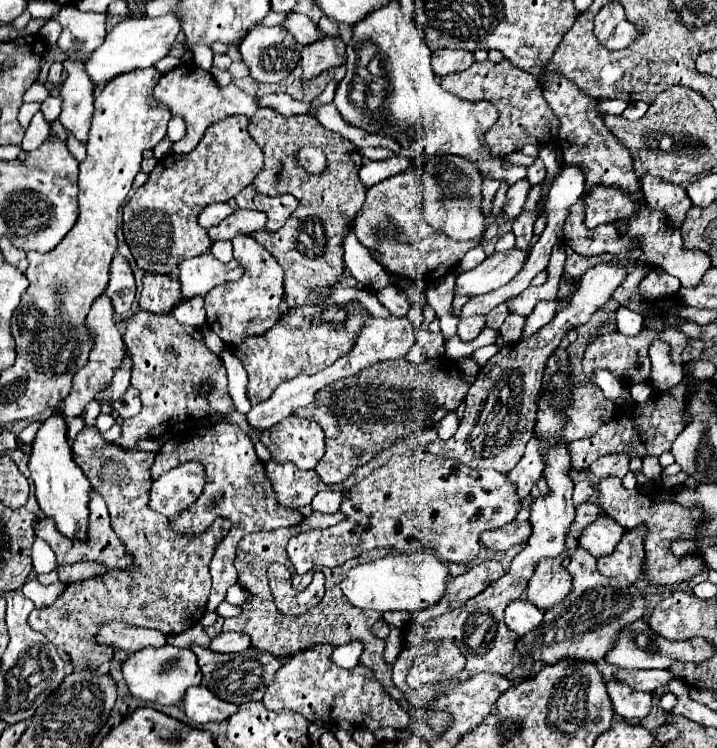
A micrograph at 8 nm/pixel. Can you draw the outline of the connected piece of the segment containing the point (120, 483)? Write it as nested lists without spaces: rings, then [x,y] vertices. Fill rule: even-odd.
[[[95,426],[83,428],[77,434],[77,438],[71,444],[71,452],[73,452],[73,460],[77,462],[77,466],[89,478],[91,488],[107,502],[111,528],[123,540],[123,544],[133,554],[135,564],[137,564],[137,568],[131,570],[131,572],[109,570],[109,574],[105,574],[105,578],[93,578],[93,582],[75,582],[73,586],[67,586],[65,594],[61,594],[61,598],[57,598],[57,602],[53,602],[51,606],[33,610],[29,614],[29,626],[35,632],[41,632],[49,642],[53,642],[57,646],[57,650],[67,652],[75,670],[83,670],[83,668],[97,668],[103,662],[113,660],[113,650],[101,648],[101,646],[93,646],[93,634],[97,634],[97,630],[105,622],[123,620],[123,622],[127,622],[131,626],[153,628],[153,630],[159,630],[163,634],[179,634],[179,632],[185,632],[187,628],[191,628],[193,624],[197,624],[201,620],[201,616],[205,614],[205,606],[207,606],[207,598],[209,598],[209,590],[211,590],[209,562],[213,558],[215,546],[229,532],[231,522],[225,520],[225,526],[223,526],[223,522],[219,518],[201,536],[179,536],[179,534],[173,534],[173,530],[169,530],[169,518],[149,510],[149,506],[147,506],[149,486],[153,482],[151,474],[149,474],[149,468],[151,468],[151,464],[155,460],[153,452],[121,450],[120,447],[103,440]]]

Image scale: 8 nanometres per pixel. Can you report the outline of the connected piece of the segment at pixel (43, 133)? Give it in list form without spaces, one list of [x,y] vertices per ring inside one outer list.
[[[37,112],[37,114],[33,116],[33,120],[31,120],[27,132],[25,132],[25,138],[23,138],[23,142],[21,142],[21,150],[27,152],[27,154],[33,152],[33,150],[37,150],[37,148],[45,142],[49,130],[51,130],[51,128],[49,128],[49,124],[45,122],[43,114]]]

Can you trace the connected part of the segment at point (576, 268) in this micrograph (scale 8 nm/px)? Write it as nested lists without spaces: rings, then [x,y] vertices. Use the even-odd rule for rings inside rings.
[[[567,250],[567,260],[565,260],[565,266],[563,266],[563,272],[565,272],[565,276],[569,276],[573,280],[579,280],[587,272],[587,268],[593,268],[597,264],[607,264],[607,262],[613,262],[611,254],[585,258],[585,256],[575,254],[573,250]]]

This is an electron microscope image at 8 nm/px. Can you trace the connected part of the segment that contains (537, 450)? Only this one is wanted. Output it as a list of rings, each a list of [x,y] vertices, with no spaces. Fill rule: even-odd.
[[[531,436],[527,442],[525,454],[519,460],[519,464],[507,474],[511,482],[517,484],[517,490],[521,490],[521,498],[527,498],[533,484],[541,478],[543,468],[545,468],[545,458],[543,458],[543,444],[537,436]]]

